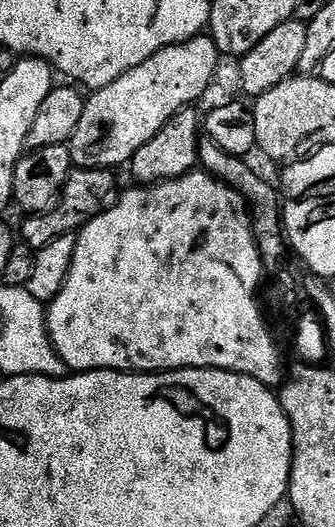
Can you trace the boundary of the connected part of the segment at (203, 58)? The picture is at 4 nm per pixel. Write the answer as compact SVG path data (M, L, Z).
M210 36L189 38L187 42L181 42L175 46L164 48L160 52L156 52L156 56L148 56L148 60L144 60L144 64L136 64L136 68L132 68L132 72L124 72L124 76L120 76L120 80L112 80L112 84L93 91L86 98L84 116L80 116L80 120L76 124L76 132L68 143L71 163L79 170L114 170L115 168L119 168L118 166L125 167L134 154L140 152L140 148L144 148L144 144L148 144L148 140L152 140L152 136L156 136L156 132L160 132L160 128L164 128L164 124L168 124L168 120L172 120L172 116L176 116L176 112L193 107L195 104L198 104L194 102L200 101L205 96L206 89L214 82L214 73L218 70L218 60L220 61L220 53Z

